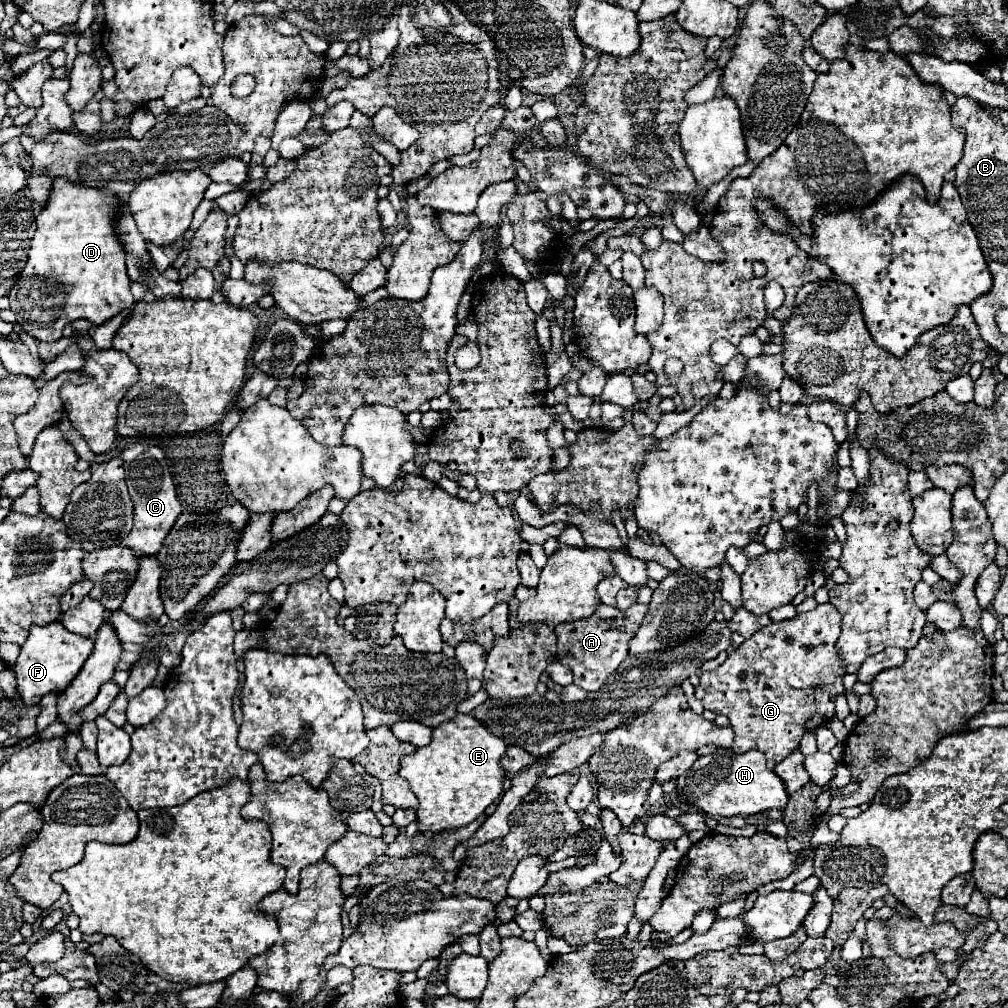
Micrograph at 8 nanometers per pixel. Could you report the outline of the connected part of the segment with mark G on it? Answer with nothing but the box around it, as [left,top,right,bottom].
[701,604,845,770]

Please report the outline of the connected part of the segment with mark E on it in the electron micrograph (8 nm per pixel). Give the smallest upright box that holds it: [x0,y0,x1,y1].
[399,714,507,832]

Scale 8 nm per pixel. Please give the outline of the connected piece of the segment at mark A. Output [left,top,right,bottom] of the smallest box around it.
[555,604,647,692]

